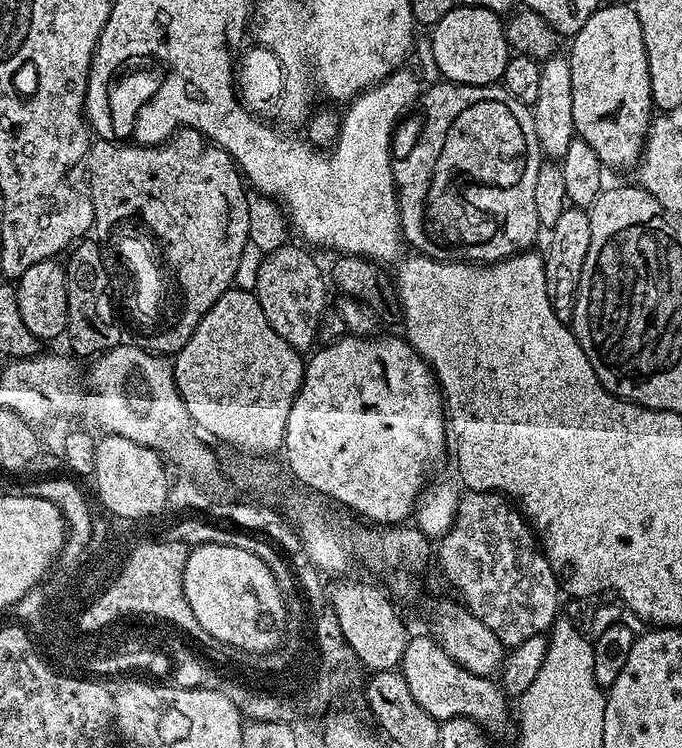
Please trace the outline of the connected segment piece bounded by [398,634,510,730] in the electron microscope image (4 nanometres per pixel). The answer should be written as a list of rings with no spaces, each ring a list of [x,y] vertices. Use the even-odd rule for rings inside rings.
[[[413,635],[409,639],[404,657],[400,660],[398,671],[406,678],[406,686],[410,686],[410,694],[414,694],[414,702],[426,710],[438,721],[446,721],[455,716],[470,718],[481,728],[500,728],[508,720],[508,702],[503,687],[495,679],[470,674],[446,650],[442,650],[440,644],[436,643],[431,635]]]

